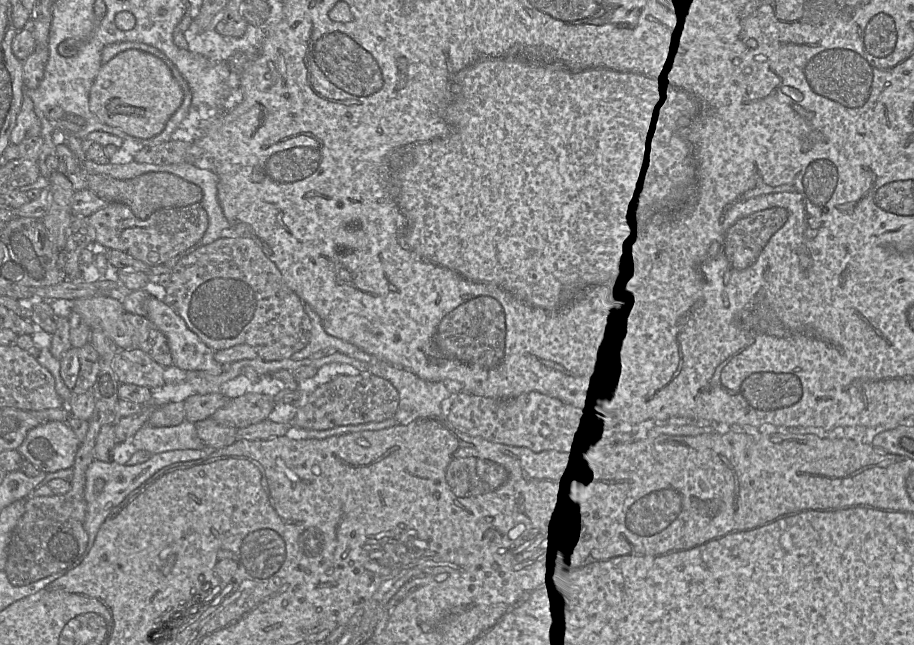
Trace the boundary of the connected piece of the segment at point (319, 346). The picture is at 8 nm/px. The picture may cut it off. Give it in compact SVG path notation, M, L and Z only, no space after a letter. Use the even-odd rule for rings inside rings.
M304 303L304 311L311 321L311 338L309 343L302 350L294 353L290 359L301 360L322 350L335 350L363 362L371 362L374 359L371 354L363 351L354 344L327 334L321 318L307 303Z

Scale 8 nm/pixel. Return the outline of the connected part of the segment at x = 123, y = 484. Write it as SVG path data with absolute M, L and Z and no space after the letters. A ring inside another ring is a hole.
M212 448L167 451L152 455L146 462L133 466L120 465L113 461L102 462L94 460L86 471L85 500L87 503L87 515L84 528L88 534L88 542L84 551L84 558L92 548L101 524L133 491L163 468L175 465L176 463L205 459L215 451Z

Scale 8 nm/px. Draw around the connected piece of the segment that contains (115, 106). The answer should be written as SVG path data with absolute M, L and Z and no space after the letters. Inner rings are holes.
M130 49L102 64L90 89L89 106L97 118L139 139L160 134L168 120L181 106L184 92L170 68L160 58Z

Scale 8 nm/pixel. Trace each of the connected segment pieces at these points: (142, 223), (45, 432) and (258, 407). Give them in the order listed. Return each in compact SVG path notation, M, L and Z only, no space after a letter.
M108 203L88 217L95 231L95 242L107 249L120 250L149 267L169 259L195 245L208 228L208 215L200 203L181 208L162 208L147 219L137 218L123 203Z
M42 422L31 429L18 447L24 459L40 472L72 468L80 442L66 422Z
M249 393L230 399L211 418L220 425L241 429L265 420L274 406L273 397Z

